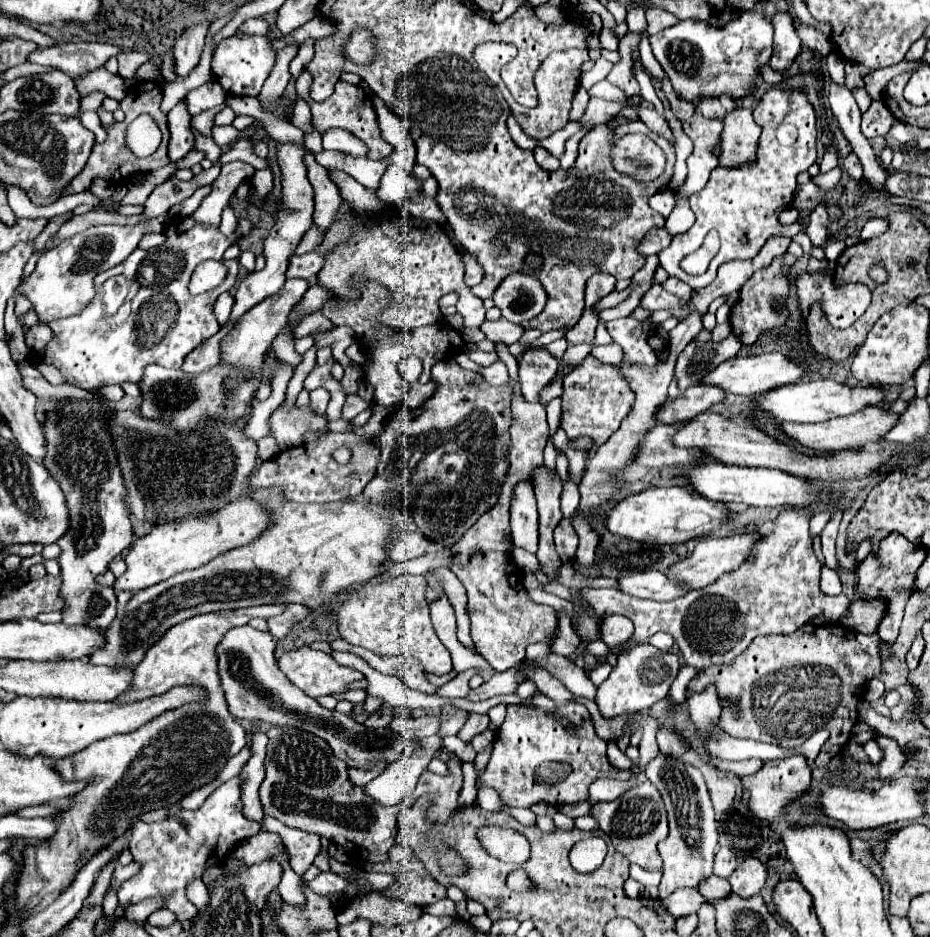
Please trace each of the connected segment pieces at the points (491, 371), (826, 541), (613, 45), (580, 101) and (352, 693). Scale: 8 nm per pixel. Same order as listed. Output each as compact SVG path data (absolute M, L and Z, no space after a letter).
M497 360L497 362L491 364L491 366L481 368L479 374L481 374L489 384L493 384L493 386L503 386L503 384L507 384L507 380L509 380L507 366L505 366L501 360Z
M835 512L831 516L831 520L827 522L827 526L823 528L821 532L821 542L823 542L823 556L825 556L825 566L829 568L837 568L837 558L835 558L835 538L837 538L837 528L839 528L839 522L841 522L841 516L843 512Z
M603 28L600 32L599 40L603 48L611 51L618 50L619 40L614 37L612 30Z
M579 86L579 90L575 92L575 104L577 104L577 120L583 116L585 108L587 108L587 102L589 102L589 96L587 96L587 90L583 86Z
M354 689L354 690L348 690L344 693L334 693L331 694L334 696L337 701L346 699L352 702L353 704L364 702L367 696L367 693L363 689Z

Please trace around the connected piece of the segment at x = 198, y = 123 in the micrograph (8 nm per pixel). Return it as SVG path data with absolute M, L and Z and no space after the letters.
M221 104L215 108L209 109L201 114L192 116L191 126L205 136L211 136L211 131L214 126L214 117L219 113L226 104Z

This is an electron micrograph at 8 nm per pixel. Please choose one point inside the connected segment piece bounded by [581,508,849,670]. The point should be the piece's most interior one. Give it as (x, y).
(776, 590)

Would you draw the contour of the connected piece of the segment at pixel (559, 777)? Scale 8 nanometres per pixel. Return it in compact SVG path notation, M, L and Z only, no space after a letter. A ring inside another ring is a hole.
M541 692L537 696L533 696L531 700L535 702L533 708L527 708L527 706L507 706L505 722L503 722L503 726L495 734L495 744L493 744L491 758L487 762L485 772L479 778L479 782L483 786L495 788L507 806L531 808L537 802L545 802L545 804L551 804L551 806L575 804L575 802L589 800L589 786L597 778L603 778L603 776L615 778L615 780L629 780L631 778L631 772L621 772L621 770L613 768L607 762L607 756L605 756L605 740L601 740L595 734L591 716L589 716L589 712L587 712L587 708L583 704L569 702L565 706L555 706L553 700L549 700ZM553 710L557 710L565 720L569 720L569 724L575 726L575 732L573 734L567 732L565 726L559 720L553 720L547 714L547 712L553 712Z

